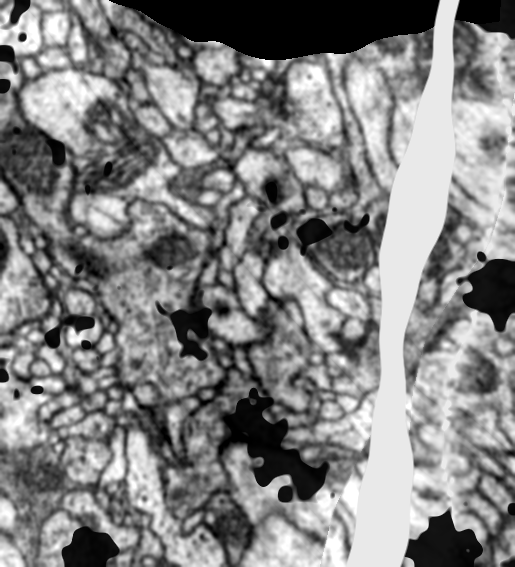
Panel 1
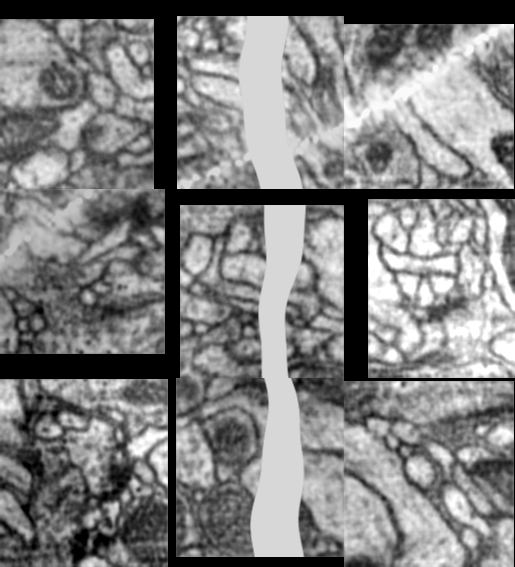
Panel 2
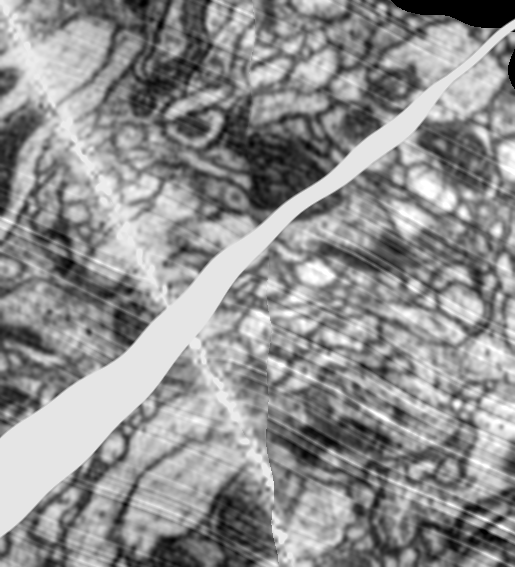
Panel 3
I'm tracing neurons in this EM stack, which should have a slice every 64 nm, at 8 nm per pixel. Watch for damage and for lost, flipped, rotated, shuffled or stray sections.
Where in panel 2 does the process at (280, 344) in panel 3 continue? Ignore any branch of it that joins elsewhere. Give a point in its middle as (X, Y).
(84, 346)

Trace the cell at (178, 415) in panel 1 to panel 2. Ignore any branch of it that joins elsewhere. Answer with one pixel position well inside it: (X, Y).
(125, 282)

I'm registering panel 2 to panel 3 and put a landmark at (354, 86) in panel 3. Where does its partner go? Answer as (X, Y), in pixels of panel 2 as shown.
(102, 95)

